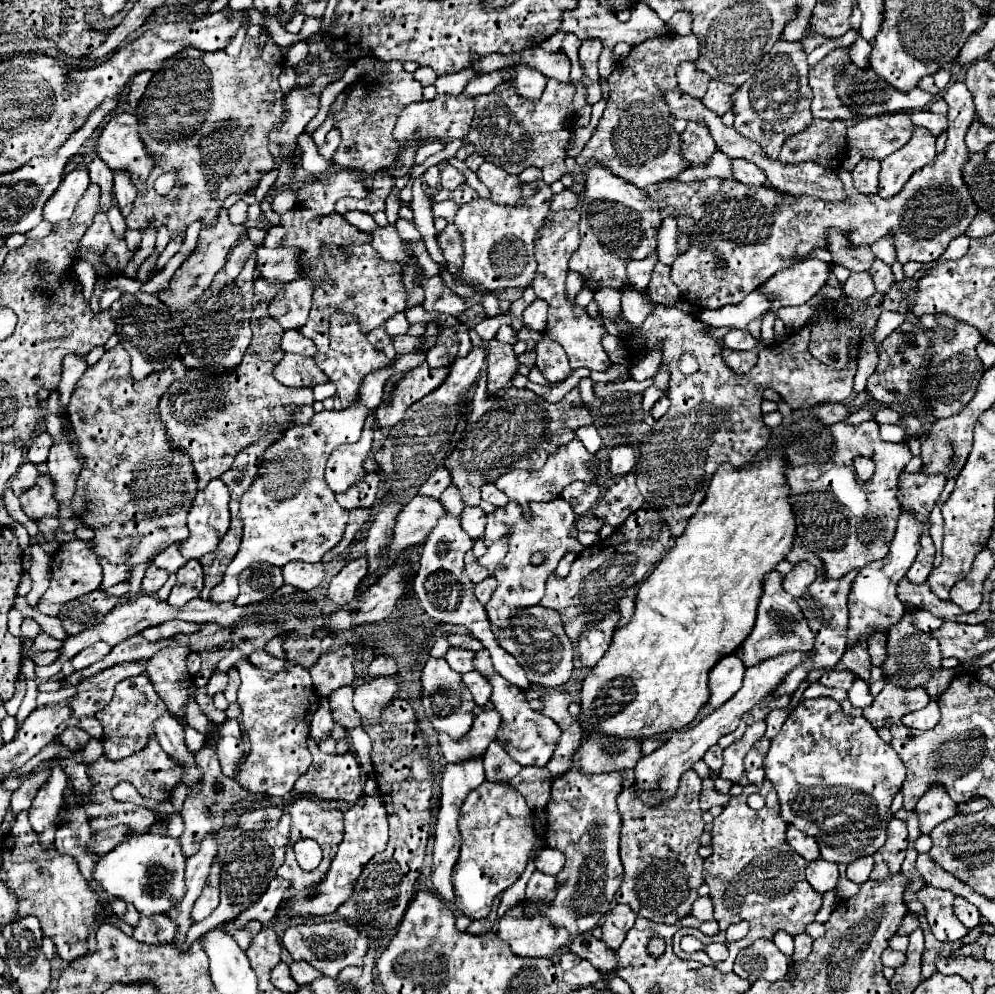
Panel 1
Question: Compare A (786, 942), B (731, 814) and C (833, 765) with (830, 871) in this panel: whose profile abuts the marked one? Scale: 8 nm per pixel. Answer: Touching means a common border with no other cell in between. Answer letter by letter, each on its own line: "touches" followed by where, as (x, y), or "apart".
A: apart
B: touches (809, 882)
C: touches (828, 860)

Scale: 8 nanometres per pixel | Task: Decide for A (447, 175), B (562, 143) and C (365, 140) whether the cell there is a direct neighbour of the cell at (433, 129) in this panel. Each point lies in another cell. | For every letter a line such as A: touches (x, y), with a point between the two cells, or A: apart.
A: apart
B: touches (470, 123)
C: touches (396, 122)

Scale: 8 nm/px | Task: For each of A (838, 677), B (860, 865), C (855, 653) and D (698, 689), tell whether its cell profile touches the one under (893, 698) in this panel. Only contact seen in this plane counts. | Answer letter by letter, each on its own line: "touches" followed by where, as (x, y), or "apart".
A: apart
B: apart
C: apart
D: apart

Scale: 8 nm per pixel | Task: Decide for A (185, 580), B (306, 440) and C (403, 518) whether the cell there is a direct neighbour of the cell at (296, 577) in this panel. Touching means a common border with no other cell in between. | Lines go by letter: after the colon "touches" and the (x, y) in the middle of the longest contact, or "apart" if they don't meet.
A: apart
B: touches (300, 560)
C: apart

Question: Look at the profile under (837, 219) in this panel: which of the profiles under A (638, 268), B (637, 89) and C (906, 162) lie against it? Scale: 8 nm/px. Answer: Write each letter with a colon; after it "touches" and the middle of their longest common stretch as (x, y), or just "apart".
A: touches (636, 259)
B: touches (624, 179)
C: touches (908, 179)

